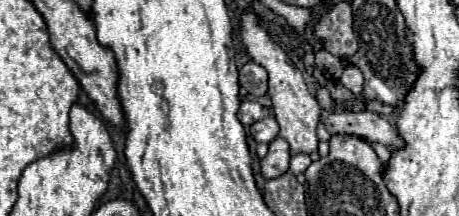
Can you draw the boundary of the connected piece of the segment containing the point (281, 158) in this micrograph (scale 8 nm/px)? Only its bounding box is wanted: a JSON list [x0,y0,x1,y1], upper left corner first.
[261,138,291,178]

